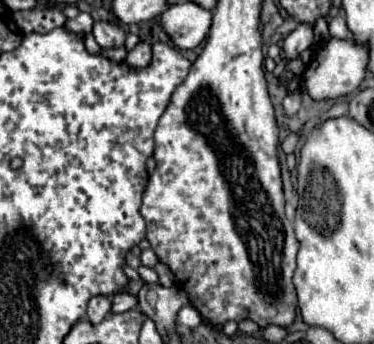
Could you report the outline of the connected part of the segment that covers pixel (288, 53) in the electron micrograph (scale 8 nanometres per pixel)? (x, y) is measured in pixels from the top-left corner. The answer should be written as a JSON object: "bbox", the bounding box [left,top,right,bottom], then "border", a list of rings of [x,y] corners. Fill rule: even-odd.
{"bbox":[283,25,313,61],"border":[[[297,25],[297,29],[291,31],[283,43],[285,59],[289,61],[297,59],[307,47],[311,47],[311,43],[313,43],[313,29],[307,25]]]}

